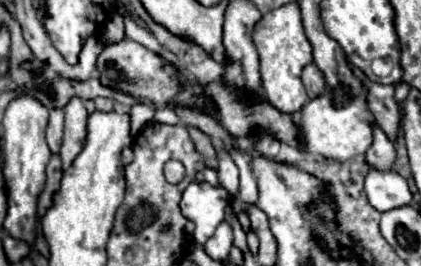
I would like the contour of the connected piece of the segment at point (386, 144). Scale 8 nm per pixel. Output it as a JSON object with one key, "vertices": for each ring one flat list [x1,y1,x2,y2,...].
{"vertices":[[374,127,374,143,366,151,366,163,372,169,392,169,396,159,396,149,392,141,384,135,380,127]]}

